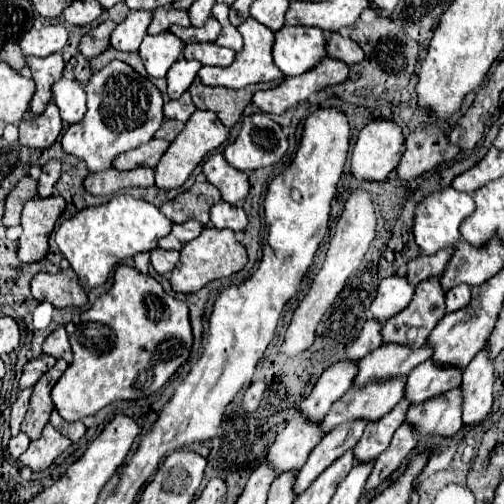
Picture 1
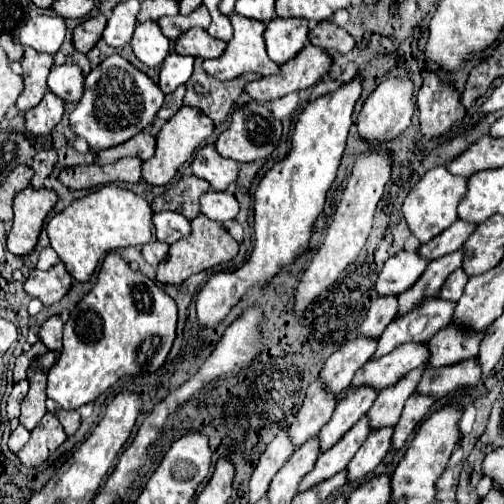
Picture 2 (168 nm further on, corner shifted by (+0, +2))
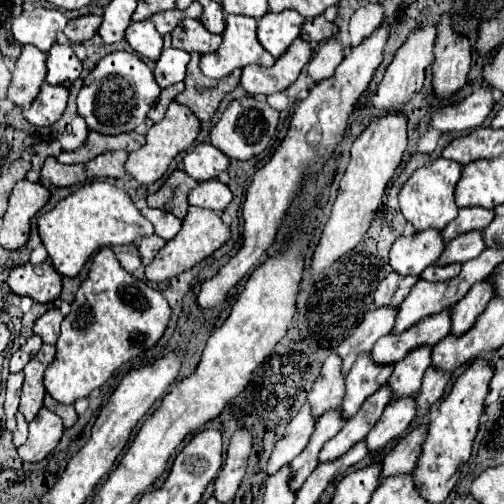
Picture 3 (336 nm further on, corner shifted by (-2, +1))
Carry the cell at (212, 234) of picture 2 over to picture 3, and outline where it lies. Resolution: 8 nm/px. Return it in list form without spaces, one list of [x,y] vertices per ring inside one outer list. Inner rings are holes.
[[[189,206],[187,216],[183,218],[183,228],[181,232],[163,246],[163,250],[159,250],[159,254],[153,258],[153,262],[147,266],[145,276],[151,282],[165,282],[171,280],[175,276],[179,276],[181,272],[191,270],[193,266],[197,266],[199,262],[203,262],[205,258],[209,258],[215,250],[219,250],[227,240],[231,238],[229,228],[221,222],[221,218],[211,212],[211,210],[203,210],[203,208],[195,208]]]

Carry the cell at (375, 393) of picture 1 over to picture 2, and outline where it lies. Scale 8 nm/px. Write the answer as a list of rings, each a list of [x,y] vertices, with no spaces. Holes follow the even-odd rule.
[[[401,345],[401,349],[395,349],[385,357],[367,361],[355,373],[351,385],[353,387],[369,385],[377,391],[383,391],[385,387],[397,383],[403,375],[407,375],[417,365],[423,365],[425,357],[429,357],[429,349],[425,349],[425,345]]]

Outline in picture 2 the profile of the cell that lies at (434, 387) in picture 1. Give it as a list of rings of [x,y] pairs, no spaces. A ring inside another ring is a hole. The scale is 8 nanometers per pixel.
[[[449,321],[449,325],[445,325],[445,329],[441,329],[441,333],[433,337],[433,341],[429,341],[431,359],[427,361],[427,365],[445,367],[475,357],[479,353],[479,343],[485,333],[477,335],[479,337],[467,337],[467,333],[461,333],[461,329],[453,329],[453,321]]]

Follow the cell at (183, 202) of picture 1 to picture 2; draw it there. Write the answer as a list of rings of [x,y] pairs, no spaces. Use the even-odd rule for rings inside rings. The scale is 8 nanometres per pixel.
[[[181,177],[177,179],[163,195],[159,195],[151,207],[153,211],[177,211],[187,219],[195,219],[199,215],[199,197],[209,189],[211,185],[205,179],[197,177]]]

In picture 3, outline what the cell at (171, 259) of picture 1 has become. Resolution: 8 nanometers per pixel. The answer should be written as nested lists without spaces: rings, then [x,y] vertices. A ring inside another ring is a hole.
[[[159,236],[141,238],[141,242],[139,242],[139,254],[141,254],[141,258],[143,258],[143,264],[145,264],[145,266],[155,258],[155,254],[163,248],[163,244],[165,244],[165,240],[163,240],[163,238],[159,238]]]

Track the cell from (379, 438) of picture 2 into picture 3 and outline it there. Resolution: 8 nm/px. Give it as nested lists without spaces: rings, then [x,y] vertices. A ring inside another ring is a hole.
[[[403,398],[403,402],[389,402],[379,422],[365,438],[367,450],[381,452],[389,442],[403,436],[413,418],[415,418],[415,398]]]

